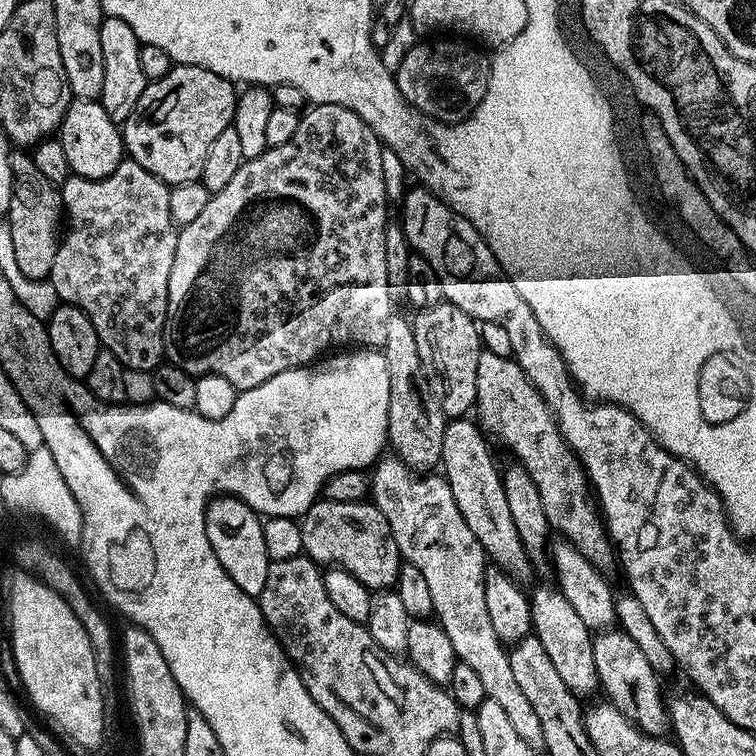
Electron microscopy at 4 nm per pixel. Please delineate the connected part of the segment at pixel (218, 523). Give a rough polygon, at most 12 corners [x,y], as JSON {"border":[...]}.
{"border":[[238,497],[208,504],[206,538],[258,598],[271,564],[261,517]]}

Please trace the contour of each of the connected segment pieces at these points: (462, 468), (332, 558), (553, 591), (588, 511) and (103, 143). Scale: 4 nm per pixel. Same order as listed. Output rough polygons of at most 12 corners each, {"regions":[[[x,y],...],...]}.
{"regions":[[[449,419],[442,475],[485,557],[534,580],[502,472],[471,419]],[[321,498],[299,517],[303,555],[373,590],[402,557],[386,514]],[[560,589],[530,592],[532,632],[577,698],[600,688],[594,632]],[[482,352],[474,416],[534,478],[549,529],[618,556],[579,458],[515,358]],[[73,99],[58,138],[70,173],[106,178],[126,159],[99,100]]]}

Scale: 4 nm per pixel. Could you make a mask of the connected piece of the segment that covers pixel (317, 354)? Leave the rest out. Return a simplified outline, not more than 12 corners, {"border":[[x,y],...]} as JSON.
{"border":[[317,104],[183,225],[167,363],[243,390],[394,314],[384,151]]}

